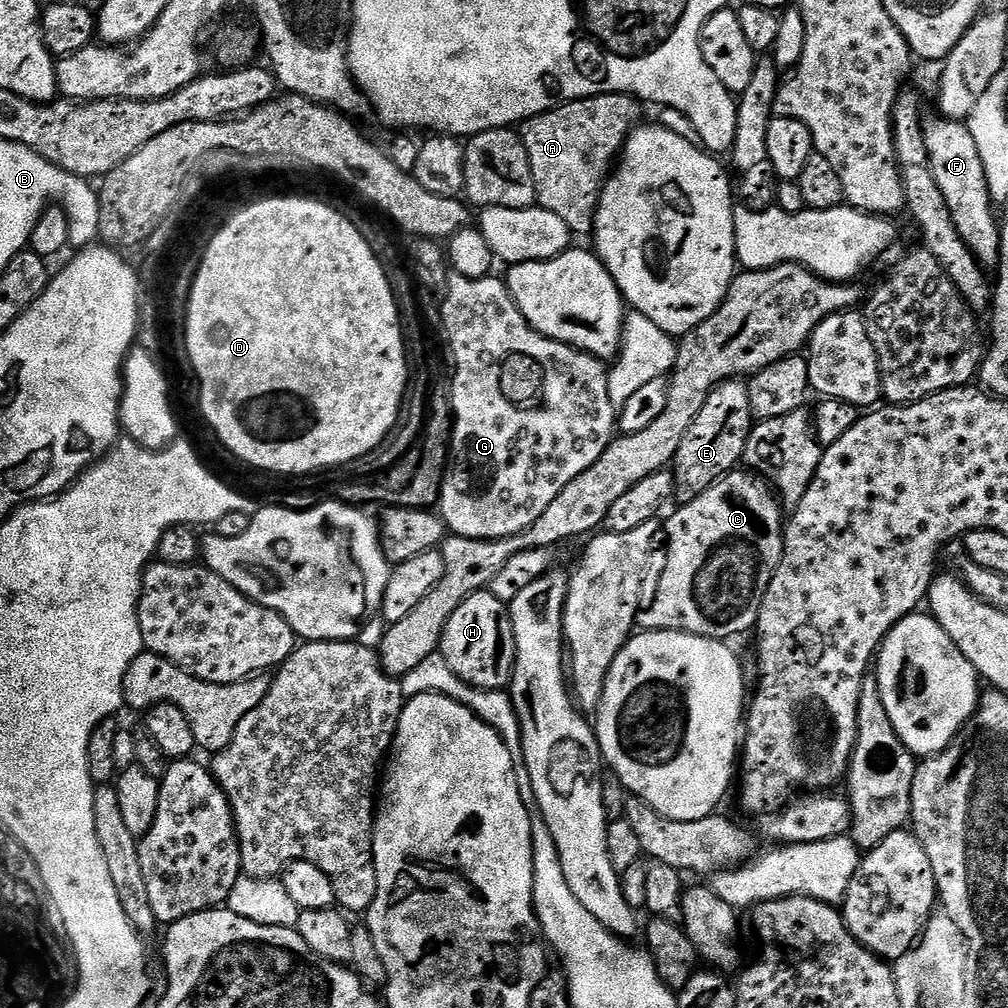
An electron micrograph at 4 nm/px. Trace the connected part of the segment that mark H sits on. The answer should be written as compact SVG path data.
M491 590L467 596L450 614L440 639L439 655L446 658L450 670L473 688L504 690L512 683L516 665L516 639L509 605L494 598Z

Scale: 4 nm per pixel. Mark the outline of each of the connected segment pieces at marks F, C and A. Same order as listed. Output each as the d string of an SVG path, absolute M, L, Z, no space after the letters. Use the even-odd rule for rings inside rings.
M935 118L924 124L924 137L928 151L928 165L946 198L950 218L966 246L984 265L992 270L1000 263L1000 224L992 213L994 201L988 192L986 170L982 166L982 154L974 143L974 134L970 134L967 123L947 118Z
M733 470L710 490L706 490L694 502L680 504L677 512L668 520L668 557L664 560L664 569L660 572L660 585L656 588L656 597L652 600L652 605L645 607L638 617L638 624L641 629L653 632L689 632L695 636L705 636L711 640L731 641L731 636L736 636L739 632L751 633L756 627L756 619L760 613L760 607L764 601L766 590L774 578L774 574L780 565L780 559L784 553L784 530L786 527L786 516L782 511L782 505L773 489L763 476L753 475L751 471Z
M611 92L559 104L548 112L525 120L519 129L520 138L526 146L526 154L530 158L530 170L534 174L536 204L550 210L550 214L558 214L558 218L562 218L562 222L566 222L566 226L577 237L584 236L587 232L589 235L593 231L596 207L600 205L600 191L608 181L628 135L641 123L639 107L641 105L636 97L623 92Z

